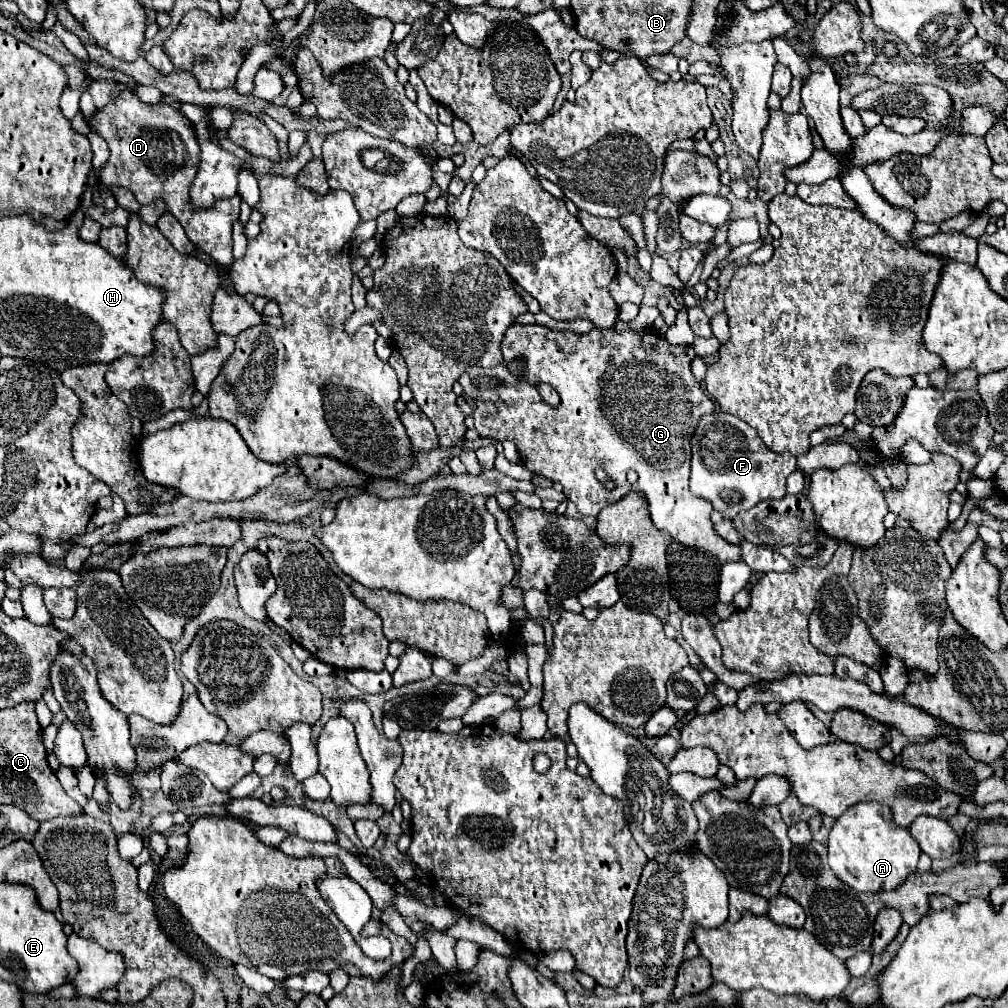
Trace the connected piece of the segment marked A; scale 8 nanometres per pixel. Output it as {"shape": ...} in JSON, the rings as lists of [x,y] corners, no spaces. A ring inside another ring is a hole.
{"shape":[[[857,803],[849,807],[829,833],[829,867],[847,885],[857,891],[889,891],[901,885],[917,871],[921,849],[909,829],[893,821],[893,811],[881,803]]]}

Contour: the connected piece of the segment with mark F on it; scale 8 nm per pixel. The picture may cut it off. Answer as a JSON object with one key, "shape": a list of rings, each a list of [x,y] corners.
{"shape":[[[723,411],[701,417],[691,451],[691,493],[711,501],[725,519],[733,519],[769,497],[785,497],[787,475],[797,469],[793,455],[771,451],[751,425]]]}

